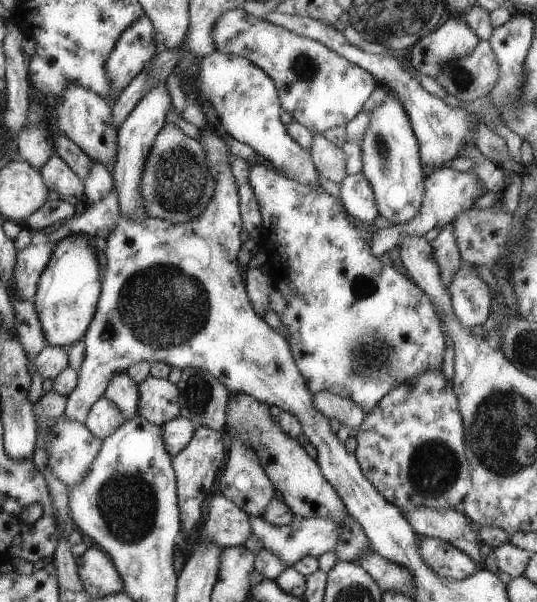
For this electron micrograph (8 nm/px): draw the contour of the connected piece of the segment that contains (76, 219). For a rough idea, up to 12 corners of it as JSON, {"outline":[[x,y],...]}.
{"outline":[[115,185],[105,198],[92,202],[57,230],[47,234],[56,243],[82,233],[101,242],[119,218]]}

